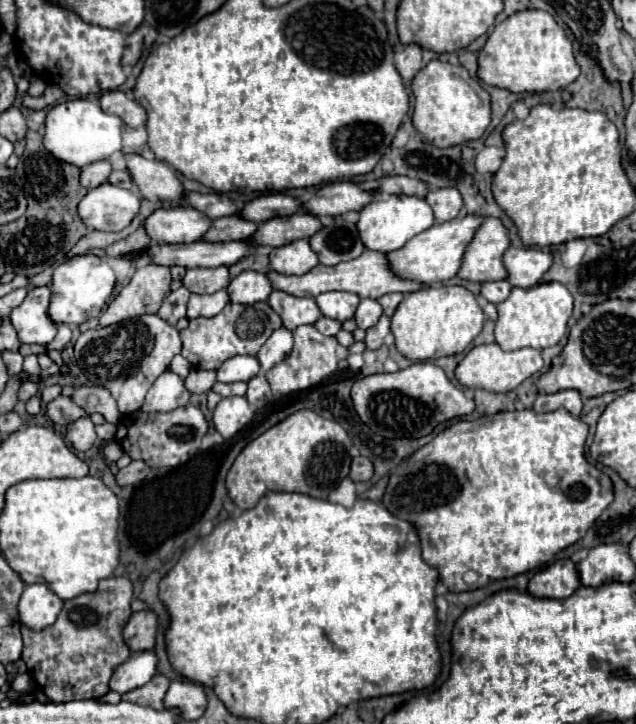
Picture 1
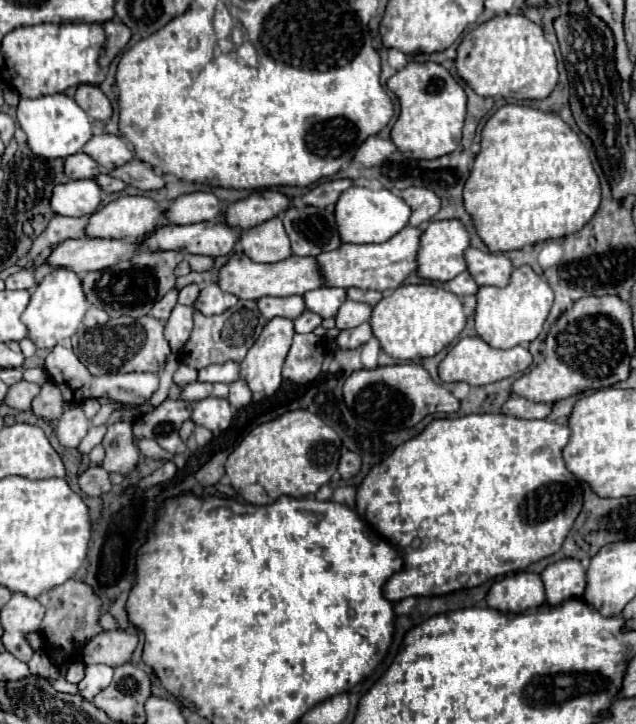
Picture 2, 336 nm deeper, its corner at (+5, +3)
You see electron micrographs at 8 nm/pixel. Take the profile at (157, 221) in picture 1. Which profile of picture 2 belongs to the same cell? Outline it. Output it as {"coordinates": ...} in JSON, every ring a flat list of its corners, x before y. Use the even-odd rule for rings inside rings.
{"coordinates":[[121,196,89,216,85,234,91,238,135,240,161,224,163,208,145,196]]}

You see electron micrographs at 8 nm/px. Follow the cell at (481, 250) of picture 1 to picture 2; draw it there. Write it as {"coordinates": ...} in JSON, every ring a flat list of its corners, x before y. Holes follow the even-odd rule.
{"coordinates":[[459,220,429,222,419,240,419,272,423,280,449,282,465,270,463,250,469,246,469,234]]}

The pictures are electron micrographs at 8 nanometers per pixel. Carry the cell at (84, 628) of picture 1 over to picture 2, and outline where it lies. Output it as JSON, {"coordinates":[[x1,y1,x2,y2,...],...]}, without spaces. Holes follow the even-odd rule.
{"coordinates":[[67,580,61,586,55,586,51,592,45,592,43,596,37,598,43,606,45,606,45,618,41,622,41,638,45,640,47,650,61,646,63,652,67,656,75,656,79,654,79,650,95,636,101,632,101,626,97,624,99,618,99,608,101,608,101,600,93,594,93,590,79,580],[87,612,91,612,89,622,85,620],[85,620,85,622,83,622]]}

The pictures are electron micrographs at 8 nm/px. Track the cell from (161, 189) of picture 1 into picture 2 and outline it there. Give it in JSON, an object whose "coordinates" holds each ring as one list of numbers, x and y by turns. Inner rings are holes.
{"coordinates":[[115,134,93,136,83,146,83,152,89,154,103,170,113,170,113,168,123,166,125,162,129,162,133,158,133,152,129,150,127,142]]}

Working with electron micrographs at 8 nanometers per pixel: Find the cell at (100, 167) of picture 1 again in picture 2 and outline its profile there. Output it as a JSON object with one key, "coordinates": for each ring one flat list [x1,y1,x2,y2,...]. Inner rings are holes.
{"coordinates":[[77,152,75,156,65,158,65,174,71,180,81,180,81,178,95,178,101,172,99,164,87,156,85,152]]}

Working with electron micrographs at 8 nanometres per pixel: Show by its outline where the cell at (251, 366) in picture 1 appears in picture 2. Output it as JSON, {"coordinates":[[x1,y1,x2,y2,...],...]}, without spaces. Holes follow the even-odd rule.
{"coordinates":[[227,362,227,364,211,364,207,368,199,370,199,382,223,382,223,384,231,384,235,380,239,380,239,364,237,362]]}

